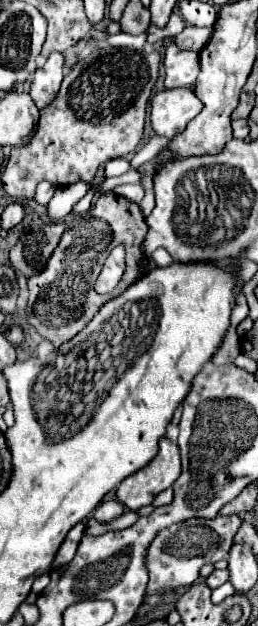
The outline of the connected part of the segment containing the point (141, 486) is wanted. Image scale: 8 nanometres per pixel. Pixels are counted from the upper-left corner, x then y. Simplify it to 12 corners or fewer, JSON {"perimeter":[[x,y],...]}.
{"perimeter":[[163,439],[157,457],[117,487],[127,509],[153,503],[179,475],[179,449]]}

